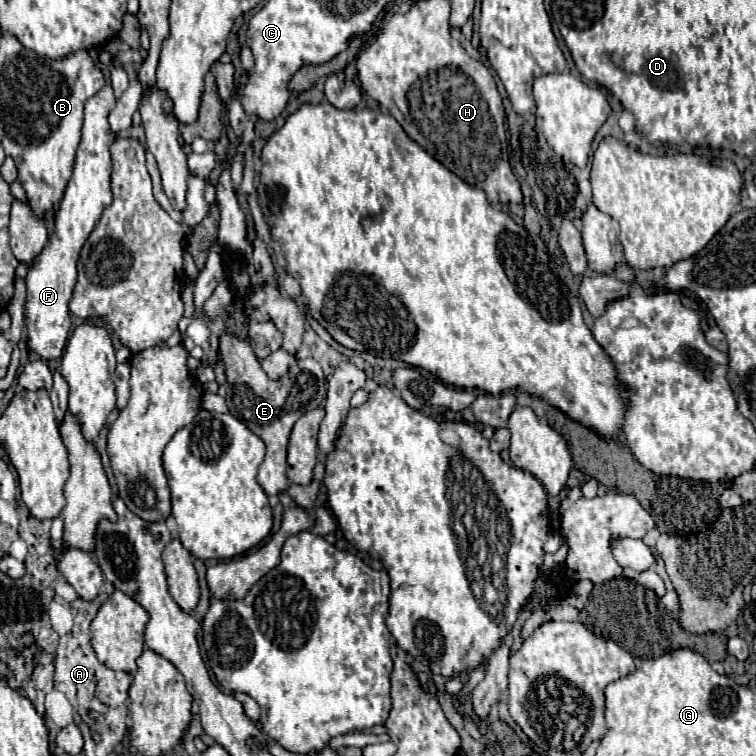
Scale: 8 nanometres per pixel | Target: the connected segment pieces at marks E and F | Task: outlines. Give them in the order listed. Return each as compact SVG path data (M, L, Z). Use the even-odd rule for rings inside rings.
M223 331L219 335L219 355L221 365L227 375L227 405L229 413L243 421L251 433L255 433L265 445L265 461L259 467L257 481L263 491L271 495L281 495L289 487L287 479L287 441L295 421L307 411L321 405L327 393L327 381L321 371L321 365L315 359L299 361L281 381L273 381L261 369L259 359L255 357L249 341L239 339L233 333Z
M105 85L93 97L85 101L85 121L83 121L83 137L79 143L75 167L71 181L65 189L65 197L55 213L55 225L49 235L49 243L35 259L33 267L27 273L27 305L25 305L25 321L27 321L27 341L29 349L35 351L41 359L57 359L63 353L71 317L69 317L69 299L77 281L77 259L83 243L93 231L105 207L111 205L111 157L109 145L113 143L113 133L107 123L109 111L115 107L113 87Z

